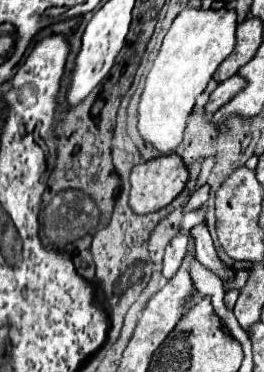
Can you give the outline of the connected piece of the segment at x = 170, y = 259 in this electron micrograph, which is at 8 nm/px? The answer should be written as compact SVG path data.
M179 233L165 247L165 255L163 255L163 275L167 279L177 273L183 257L187 255L187 241L189 241L189 235L187 233Z

